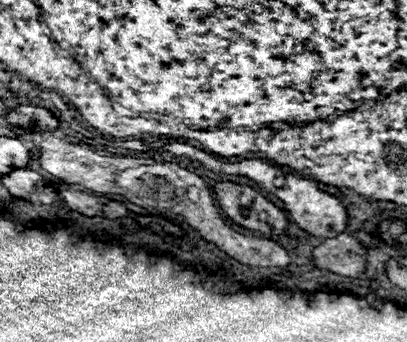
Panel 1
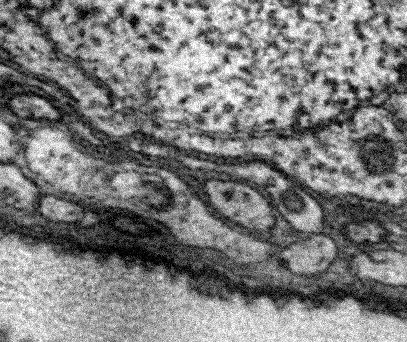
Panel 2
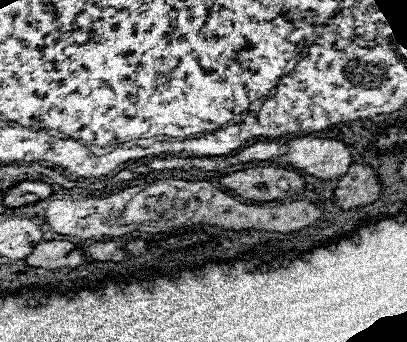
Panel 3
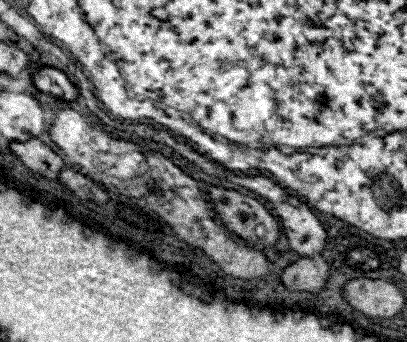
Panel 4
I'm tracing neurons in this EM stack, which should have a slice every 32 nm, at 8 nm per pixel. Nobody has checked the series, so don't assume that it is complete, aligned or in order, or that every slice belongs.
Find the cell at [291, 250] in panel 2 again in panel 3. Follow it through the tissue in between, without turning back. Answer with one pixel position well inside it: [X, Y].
[361, 185]

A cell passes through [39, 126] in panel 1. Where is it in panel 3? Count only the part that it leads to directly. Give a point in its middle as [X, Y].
[20, 196]

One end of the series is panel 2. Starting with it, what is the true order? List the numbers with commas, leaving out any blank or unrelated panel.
2, 4, 3, 1

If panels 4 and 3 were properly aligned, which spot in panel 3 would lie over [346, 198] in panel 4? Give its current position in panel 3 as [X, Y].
[332, 102]

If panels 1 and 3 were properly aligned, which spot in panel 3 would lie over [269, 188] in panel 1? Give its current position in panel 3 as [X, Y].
[278, 159]

